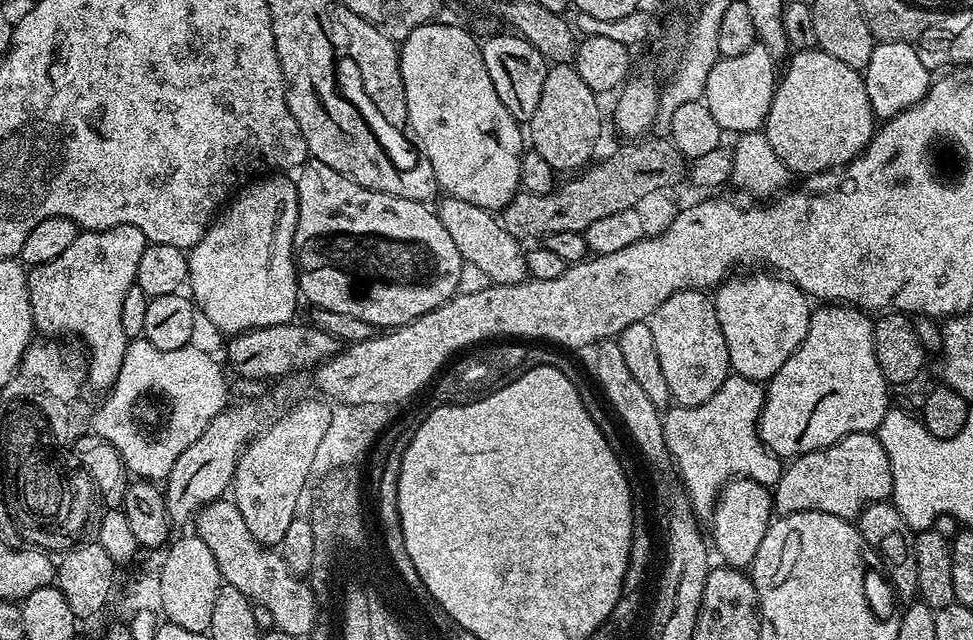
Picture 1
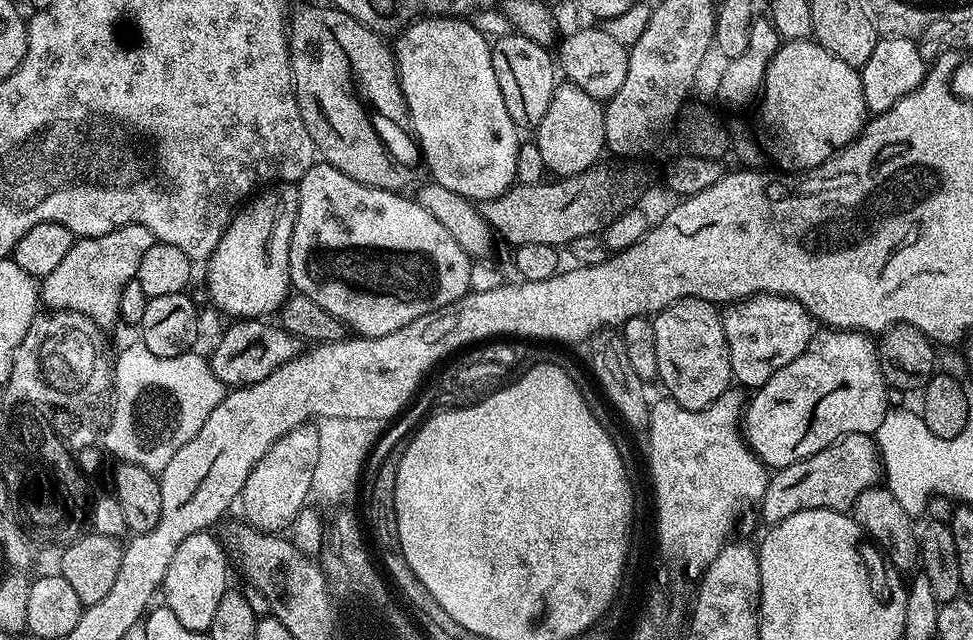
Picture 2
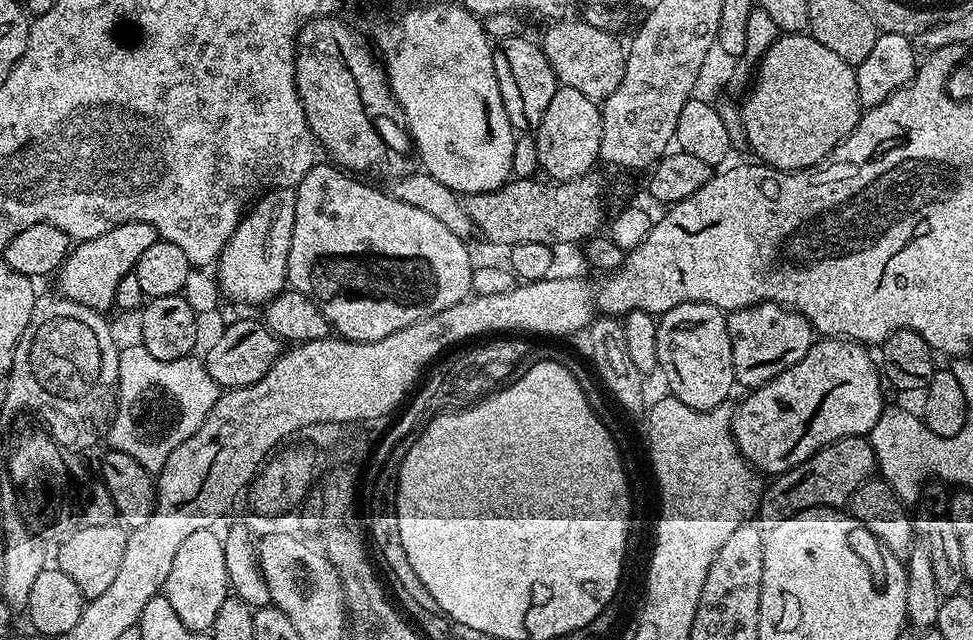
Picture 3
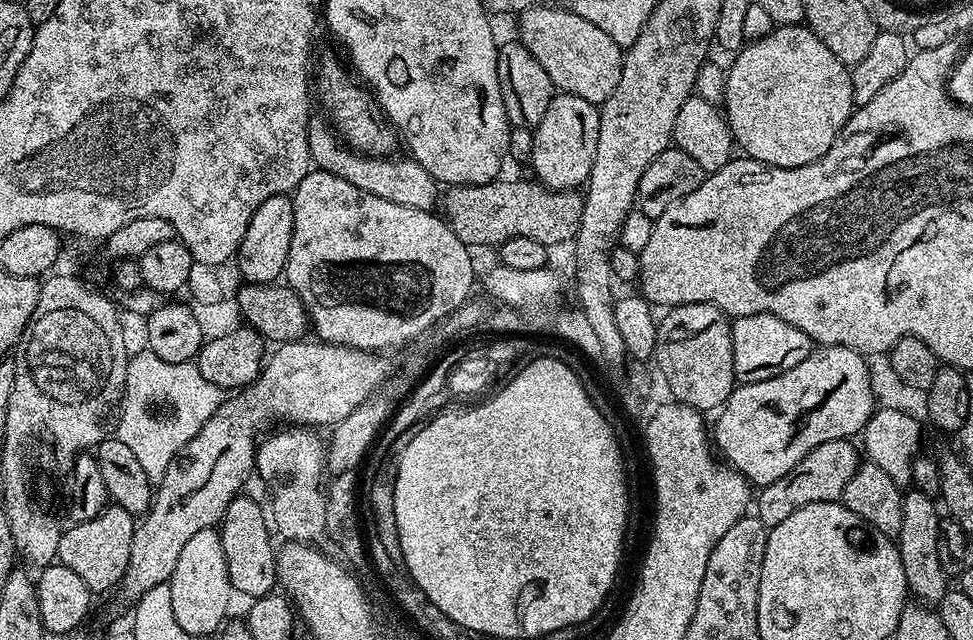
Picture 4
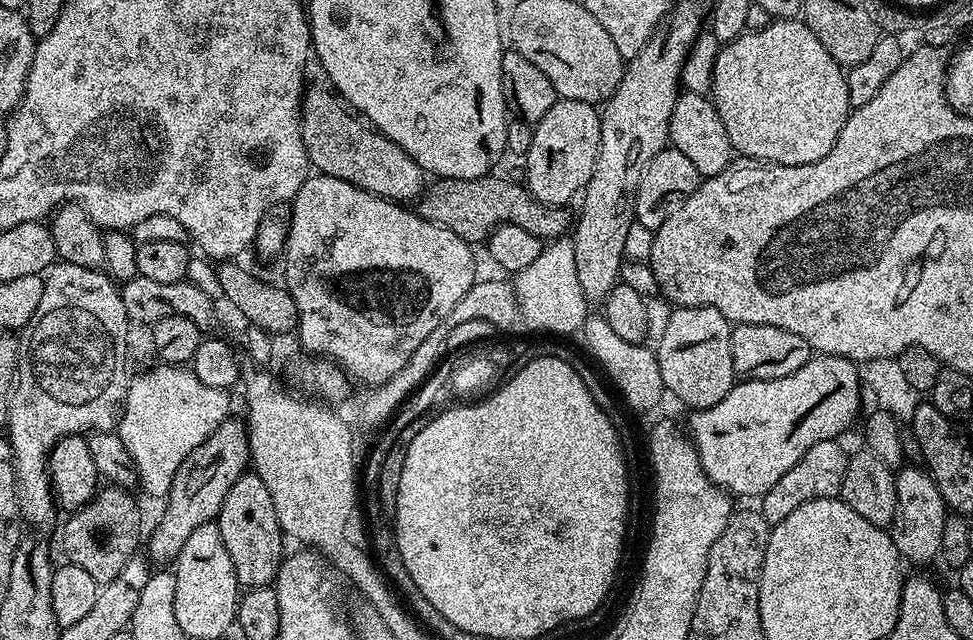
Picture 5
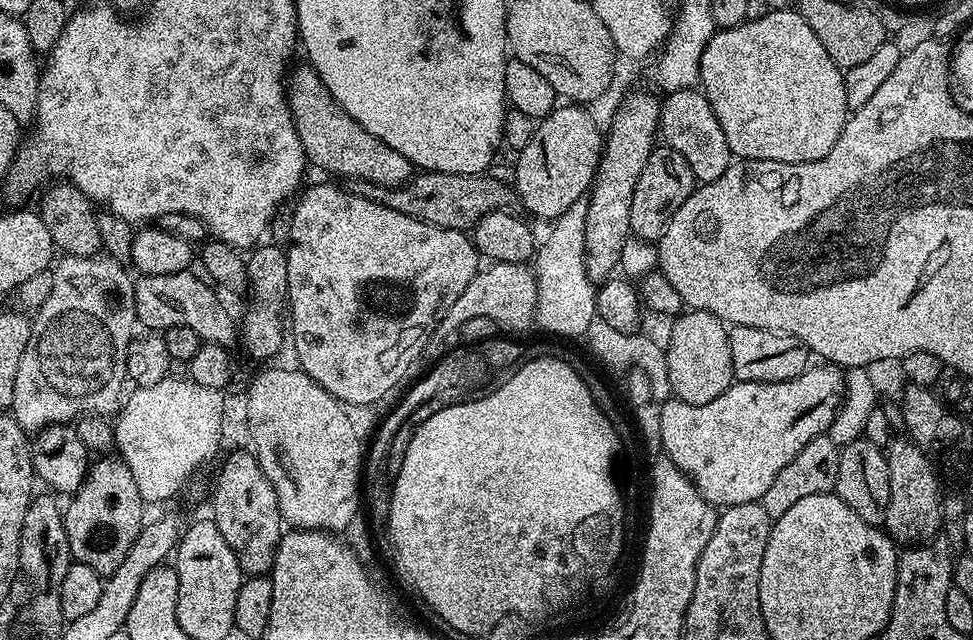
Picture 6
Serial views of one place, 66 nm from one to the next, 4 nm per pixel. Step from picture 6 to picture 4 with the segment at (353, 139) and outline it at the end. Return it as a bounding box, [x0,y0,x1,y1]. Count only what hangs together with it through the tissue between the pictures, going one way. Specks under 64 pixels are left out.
[308,114,438,212]

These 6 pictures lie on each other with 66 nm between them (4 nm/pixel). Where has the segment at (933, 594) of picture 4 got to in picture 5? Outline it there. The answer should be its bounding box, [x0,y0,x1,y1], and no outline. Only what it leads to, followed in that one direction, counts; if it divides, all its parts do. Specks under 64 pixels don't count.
[890,467,950,564]

